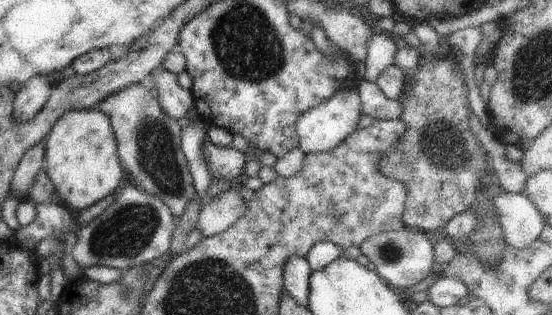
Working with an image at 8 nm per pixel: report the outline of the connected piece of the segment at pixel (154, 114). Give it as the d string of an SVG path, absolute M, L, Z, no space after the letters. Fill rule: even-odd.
M145 81L118 89L98 101L95 108L109 116L124 170L132 174L132 178L138 181L144 191L158 196L172 209L174 215L180 216L192 197L199 199L180 142L186 122L169 117Z

